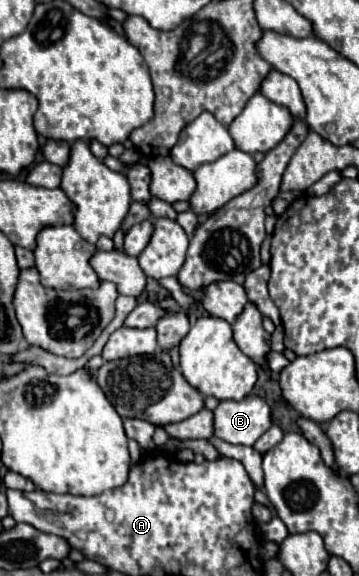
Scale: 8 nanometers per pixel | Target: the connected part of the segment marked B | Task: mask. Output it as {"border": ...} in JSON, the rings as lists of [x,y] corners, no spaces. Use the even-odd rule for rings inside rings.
{"border":[[[247,395],[243,401],[221,401],[213,413],[215,437],[235,445],[251,447],[271,427],[271,409],[257,395]]]}

